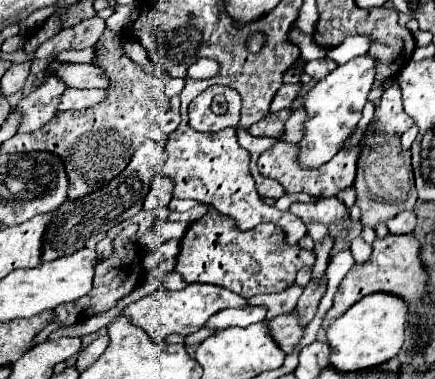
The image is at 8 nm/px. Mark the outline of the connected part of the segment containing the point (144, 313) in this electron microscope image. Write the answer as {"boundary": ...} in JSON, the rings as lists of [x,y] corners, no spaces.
{"boundary":[[[190,283],[186,289],[182,291],[166,291],[160,289],[148,297],[142,297],[136,303],[130,303],[128,307],[124,307],[122,315],[136,327],[144,329],[148,333],[148,337],[156,343],[156,345],[166,345],[168,335],[178,333],[182,337],[192,335],[194,331],[202,329],[208,321],[208,317],[212,317],[214,313],[228,309],[228,307],[248,307],[246,301],[242,297],[238,297],[236,293],[230,293],[226,289],[214,287],[214,285],[202,285],[202,283]]]}

